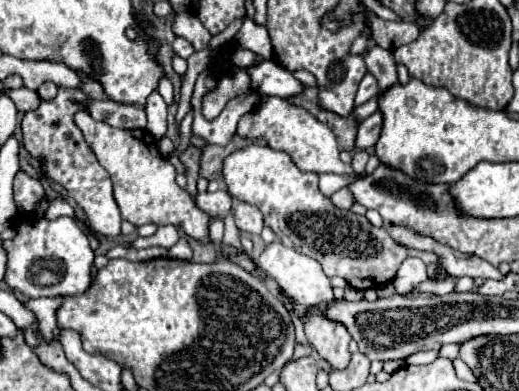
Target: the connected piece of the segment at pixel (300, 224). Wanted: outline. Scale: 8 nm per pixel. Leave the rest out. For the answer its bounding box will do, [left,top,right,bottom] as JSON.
[223,144,437,290]

